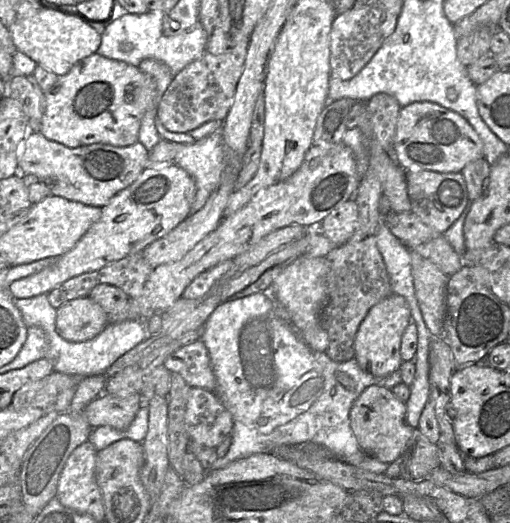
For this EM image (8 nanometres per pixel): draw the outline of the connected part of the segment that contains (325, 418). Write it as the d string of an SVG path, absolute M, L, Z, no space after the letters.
M259 292L242 298L223 301L211 313L204 326L202 327L200 340L203 341L207 348L213 373L215 375L216 386L214 393L233 417L233 428L230 433L232 437L232 443L230 448L224 457L217 458L217 460L211 466L210 471L223 469L236 460L246 458L254 454L271 453L275 449L278 449L282 446L295 445L310 441L325 447L335 458L342 460L350 465L376 474L384 474L386 472L389 464L381 462L376 458L366 454L360 448L359 443L350 427L349 414L354 401L368 386L379 385L391 390L397 384L402 383L403 381L399 371L396 371L386 377L378 378L363 370L355 358L345 362L336 362L330 359L326 352L314 351L303 341L303 339L295 331L289 321L284 321L277 315L276 301L270 292Z

